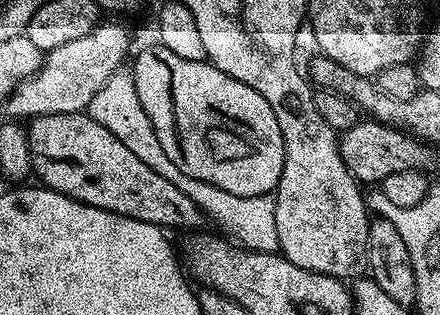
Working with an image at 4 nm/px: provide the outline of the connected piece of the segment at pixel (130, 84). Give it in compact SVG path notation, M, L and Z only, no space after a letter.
M117 70L107 81L107 85L103 85L103 89L99 89L99 93L95 93L95 97L89 103L87 108L89 118L99 121L103 129L111 129L111 133L115 133L115 137L119 137L119 141L123 141L123 145L127 145L127 149L131 149L131 153L139 157L139 161L151 165L155 173L167 177L167 181L178 186L191 201L199 205L201 211L212 222L214 220L223 228L237 233L243 247L248 250L275 253L279 245L274 198L269 195L256 195L251 198L237 197L235 194L219 189L218 186L211 185L210 182L199 181L198 178L189 177L187 173L183 173L180 162L174 156L173 159L169 156L172 154L167 150L162 136L159 131L157 135L156 129L153 128L137 87L139 83L134 79L132 70Z

